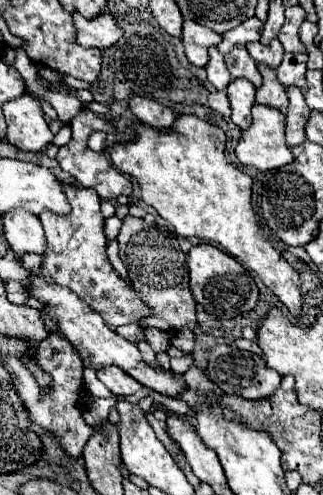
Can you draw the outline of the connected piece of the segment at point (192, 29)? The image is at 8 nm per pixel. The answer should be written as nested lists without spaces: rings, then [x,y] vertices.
[[[184,21],[184,33],[182,43],[186,57],[196,67],[206,67],[208,63],[208,49],[212,45],[218,45],[222,41],[222,35],[210,31],[208,27],[200,27],[194,21]]]

